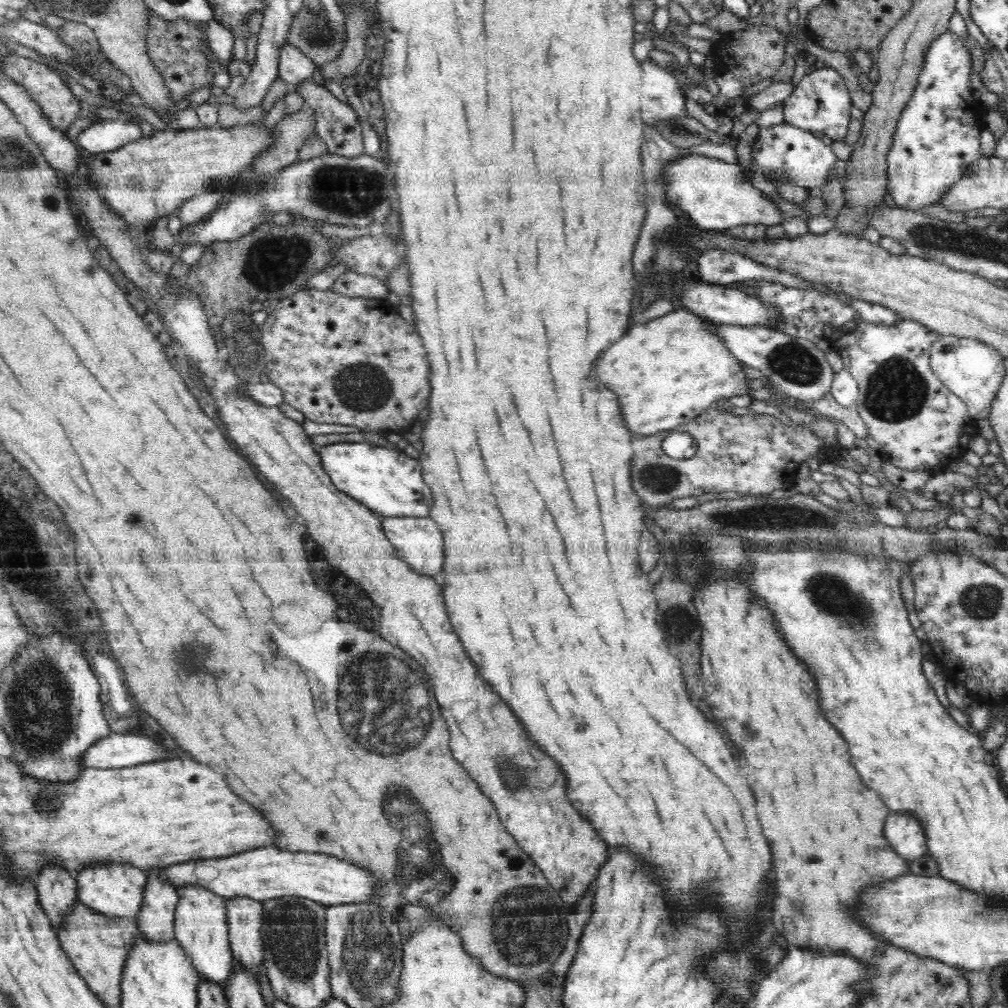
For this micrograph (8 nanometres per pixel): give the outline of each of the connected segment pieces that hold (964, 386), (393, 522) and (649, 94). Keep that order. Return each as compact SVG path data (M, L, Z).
M943 336L931 347L929 364L938 379L962 401L976 419L988 418L990 406L1002 387L1006 370L998 351L974 338Z
M380 516L386 538L397 548L398 555L416 572L434 576L442 575L444 558L444 541L442 531L436 521L428 517L384 517Z
M652 59L641 62L642 67L642 84L639 89L640 93L640 110L641 118L644 124L653 126L656 122L662 120L678 120L686 118L688 112L685 112L686 96L681 91L679 80L670 74L664 67L657 65Z

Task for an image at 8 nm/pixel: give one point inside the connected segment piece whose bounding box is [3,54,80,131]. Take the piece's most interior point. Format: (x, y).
(52, 95)

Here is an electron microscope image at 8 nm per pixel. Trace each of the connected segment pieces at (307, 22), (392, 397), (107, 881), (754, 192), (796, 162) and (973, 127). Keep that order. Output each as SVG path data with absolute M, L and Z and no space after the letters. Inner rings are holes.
M306 7L295 14L287 42L299 48L318 66L336 60L345 45L342 36L328 26L326 9L316 13Z
M304 288L273 302L273 310L267 316L267 320L261 326L260 343L264 348L264 359L266 361L265 373L270 377L270 381L280 388L284 393L283 399L286 404L290 404L300 410L305 418L318 422L318 424L347 424L357 426L362 431L378 431L400 434L406 428L411 428L413 424L423 416L423 411L430 400L430 363L427 362L427 353L423 348L422 338L419 336L415 326L401 318L397 307L384 299L367 297L346 297L340 293L334 293L330 289L318 290Z
M103 862L102 865L87 865L76 876L77 900L88 908L106 916L133 916L137 918L142 908L143 892L147 873L130 864Z
M694 153L682 155L669 162L663 170L666 200L678 206L688 220L701 229L725 231L732 227L759 224L768 227L784 224L788 217L770 201L759 188L747 180L742 168L736 163L727 163L719 158Z
M788 123L760 129L752 144L752 158L755 164L763 168L770 181L792 183L811 190L827 184L829 171L839 159L833 148L814 136L812 131L796 128Z
M950 30L942 33L926 51L925 66L918 75L913 98L902 111L902 118L898 120L892 148L887 157L887 192L898 207L904 210L920 210L922 207L940 203L949 188L969 174L977 160L985 157L980 151L980 135L985 128L987 109L972 93L972 69L973 60L968 47L964 45L962 38Z

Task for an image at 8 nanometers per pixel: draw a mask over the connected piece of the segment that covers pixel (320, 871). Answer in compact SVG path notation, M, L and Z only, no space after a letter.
M253 848L237 855L174 864L166 867L165 874L176 890L182 885L200 884L223 899L248 896L262 903L280 896L302 896L330 906L364 902L374 894L374 876L362 868L326 854L286 852L278 848Z

